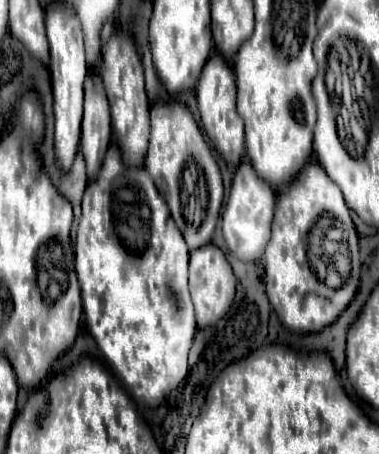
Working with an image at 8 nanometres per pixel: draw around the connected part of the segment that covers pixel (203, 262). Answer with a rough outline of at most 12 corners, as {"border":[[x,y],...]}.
{"border":[[215,244],[191,252],[189,290],[197,326],[223,318],[235,276]]}

